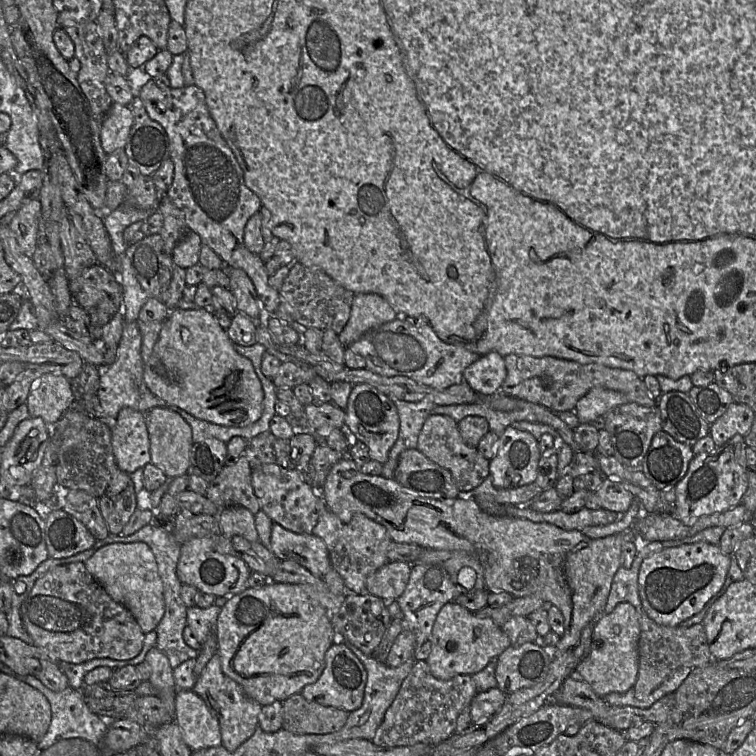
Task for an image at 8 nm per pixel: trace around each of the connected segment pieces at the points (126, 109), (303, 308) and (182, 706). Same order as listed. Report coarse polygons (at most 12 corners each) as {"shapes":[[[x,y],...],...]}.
{"shapes":[[[112,104],[102,119],[107,155],[126,146],[133,123],[130,106]],[[294,261],[279,293],[295,322],[341,333],[355,293]],[[177,691],[174,722],[192,751],[222,745],[218,718]]]}

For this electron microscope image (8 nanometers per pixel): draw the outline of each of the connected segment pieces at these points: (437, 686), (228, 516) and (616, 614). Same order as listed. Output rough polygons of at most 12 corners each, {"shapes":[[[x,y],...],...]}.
{"shapes":[[[417,660],[372,743],[437,745],[477,693]],[[243,506],[217,515],[223,535],[259,542],[254,515]],[[639,613],[595,620],[576,675],[602,698],[637,680]]]}

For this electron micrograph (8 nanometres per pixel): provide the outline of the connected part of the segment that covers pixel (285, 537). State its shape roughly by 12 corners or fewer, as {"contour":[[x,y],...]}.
{"contour":[[273,523],[270,550],[323,578],[332,568],[325,542]]}

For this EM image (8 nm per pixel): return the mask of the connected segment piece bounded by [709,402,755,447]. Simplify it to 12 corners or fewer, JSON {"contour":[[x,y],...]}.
{"contour":[[733,402],[711,425],[719,447],[750,431],[755,412]]}

